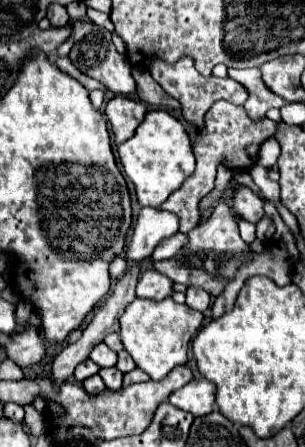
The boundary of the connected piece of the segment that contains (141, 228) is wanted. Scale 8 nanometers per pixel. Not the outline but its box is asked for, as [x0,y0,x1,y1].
[127,207,179,261]

